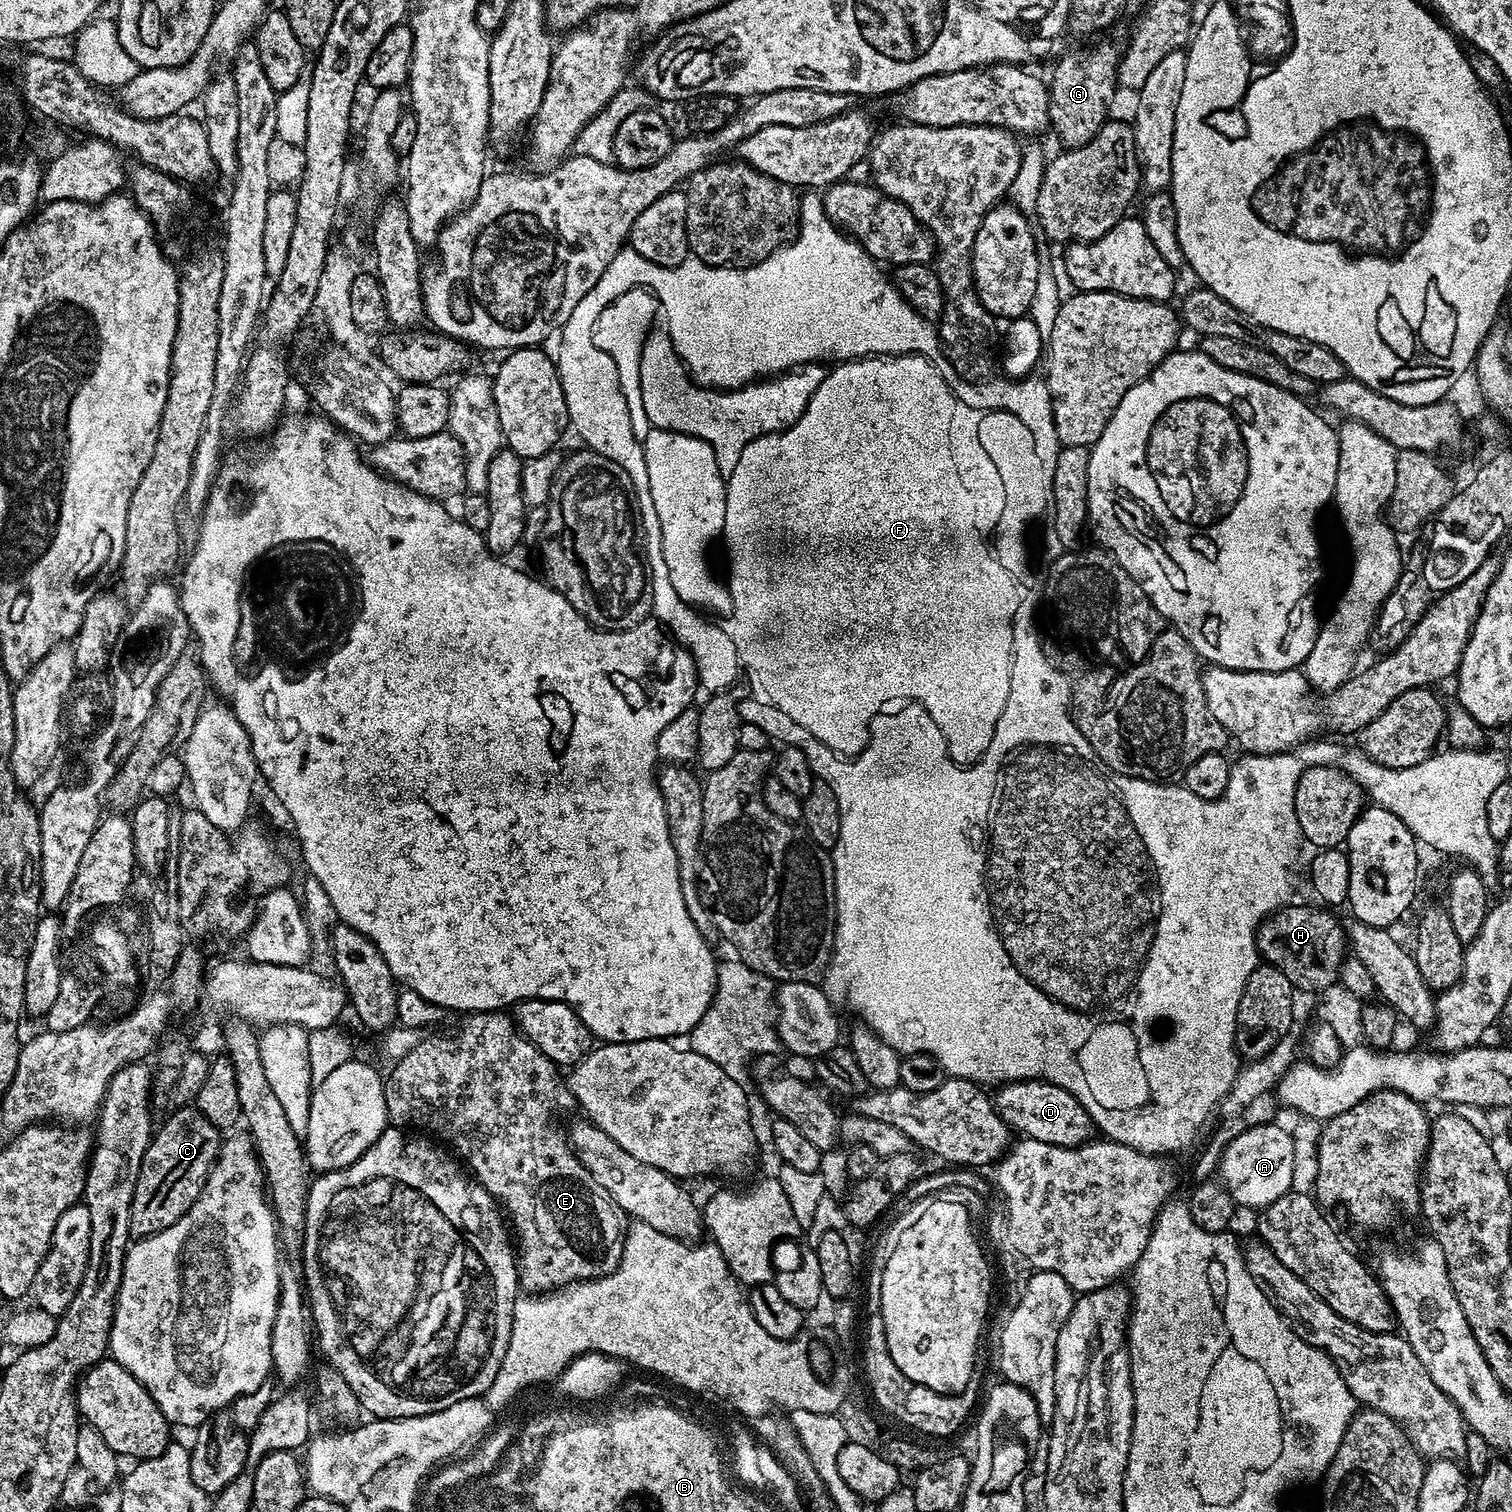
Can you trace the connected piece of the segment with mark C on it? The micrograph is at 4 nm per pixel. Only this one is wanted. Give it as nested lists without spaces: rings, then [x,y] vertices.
[[[195,1106],[177,1107],[172,1113],[173,1116],[161,1128],[159,1125],[155,1129],[142,1158],[134,1198],[130,1202],[129,1237],[152,1236],[174,1226],[174,1222],[178,1222],[198,1198],[212,1163],[220,1153],[221,1129],[210,1123]]]

